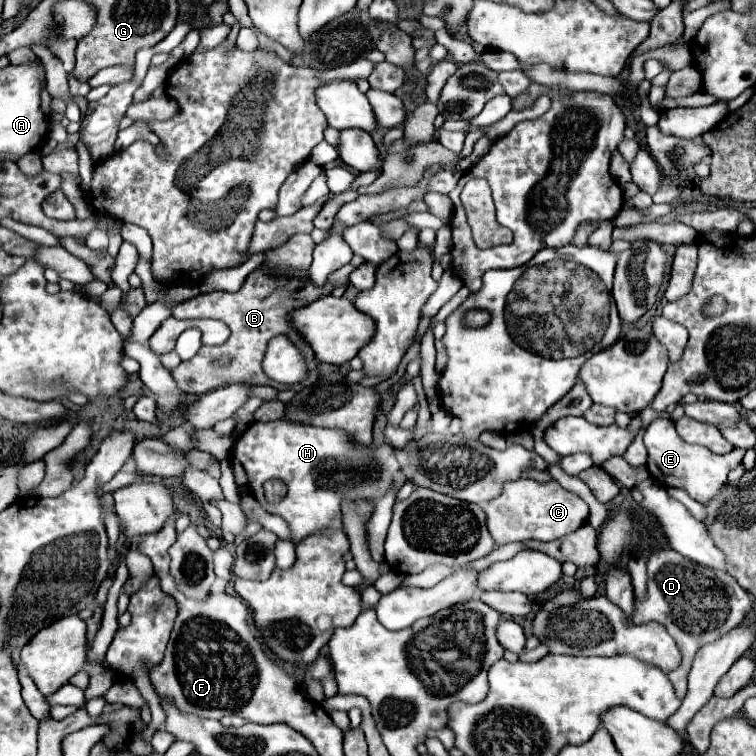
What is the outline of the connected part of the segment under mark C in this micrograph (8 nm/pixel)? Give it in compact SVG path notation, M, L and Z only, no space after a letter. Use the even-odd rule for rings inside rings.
M512 480L506 482L502 494L482 504L486 512L486 526L496 544L508 544L516 540L558 540L588 522L588 504L574 492L564 490L556 480L540 484L536 480ZM512 534L512 536L504 536Z

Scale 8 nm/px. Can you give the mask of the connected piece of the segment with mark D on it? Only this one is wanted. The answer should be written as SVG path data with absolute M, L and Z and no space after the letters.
M656 550L648 556L648 598L636 602L632 612L634 624L660 622L668 628L672 638L682 650L682 664L678 670L670 672L668 678L674 684L676 696L686 694L686 676L692 666L694 654L706 642L714 642L726 630L738 626L746 614L752 610L750 594L724 570L712 570L708 566L698 566L696 562L680 556L674 550Z

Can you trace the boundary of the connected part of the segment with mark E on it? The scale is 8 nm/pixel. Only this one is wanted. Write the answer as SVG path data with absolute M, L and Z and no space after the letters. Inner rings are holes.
M654 420L644 434L644 444L648 448L648 468L654 480L658 480L662 486L674 486L686 490L694 500L706 504L718 490L726 484L728 470L734 468L738 462L742 462L744 450L732 450L732 456L720 456L710 452L704 446L694 446L684 442L674 428L672 420ZM696 452L696 456L692 456Z

